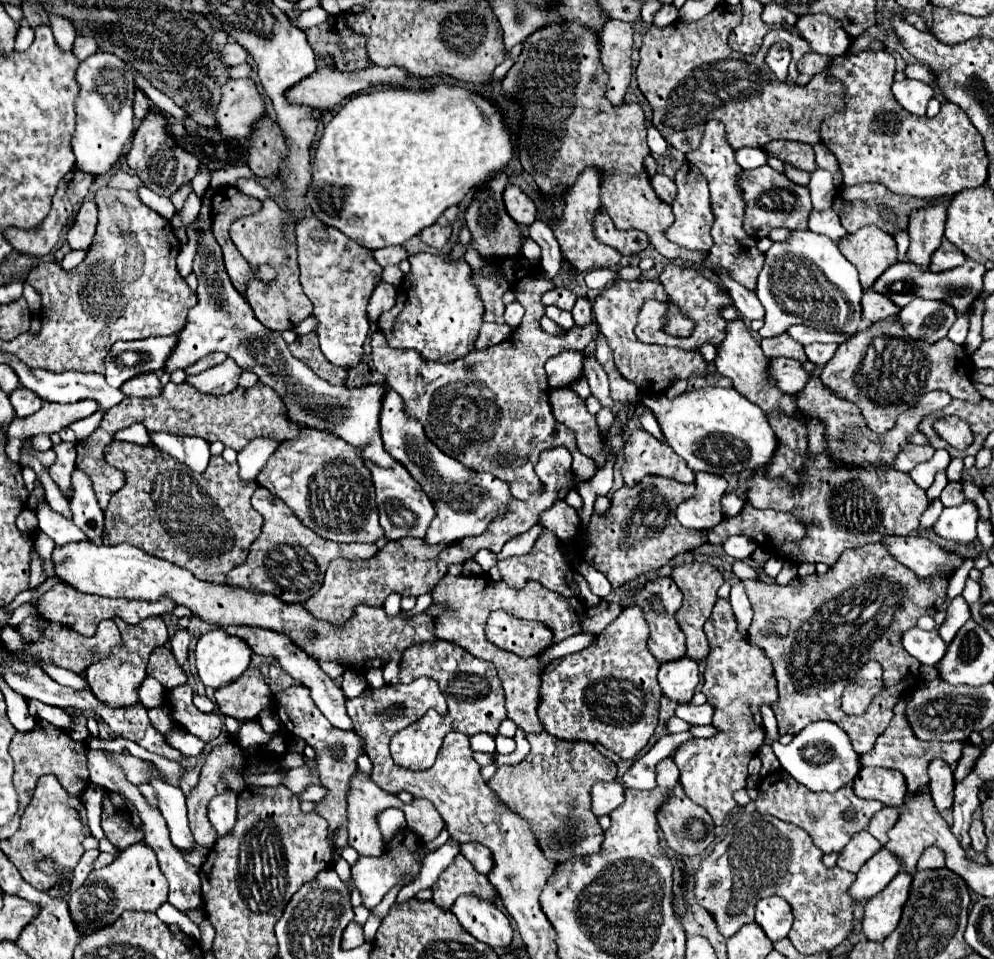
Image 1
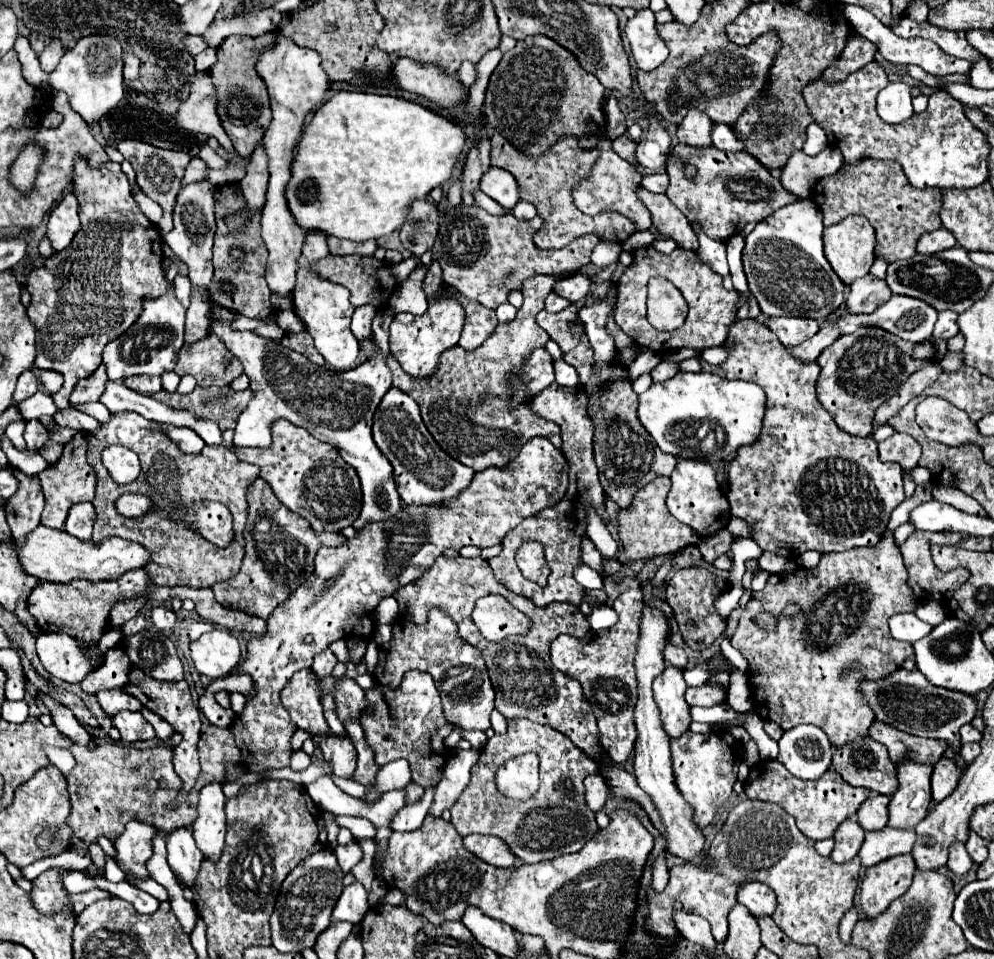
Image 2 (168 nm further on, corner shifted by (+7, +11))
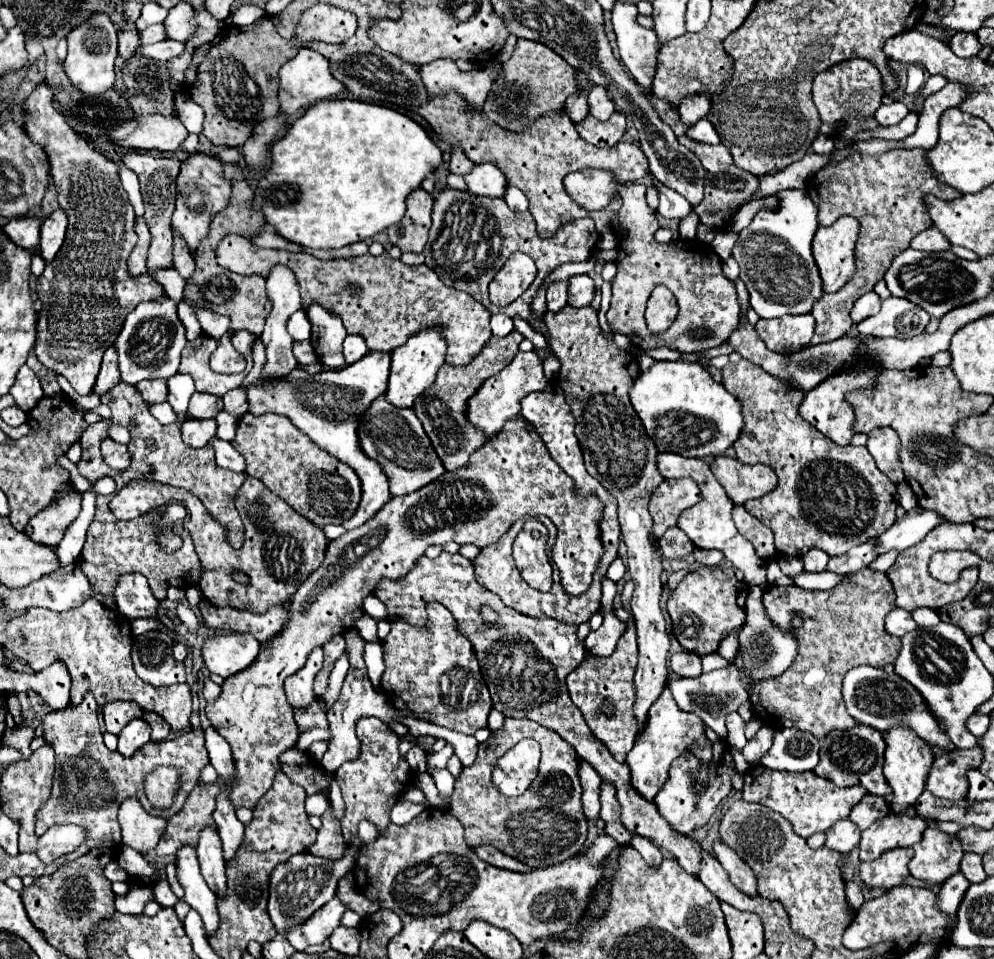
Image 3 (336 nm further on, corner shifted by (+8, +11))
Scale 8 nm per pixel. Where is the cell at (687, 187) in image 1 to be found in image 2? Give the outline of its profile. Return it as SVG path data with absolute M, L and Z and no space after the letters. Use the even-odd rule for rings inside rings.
M679 143L672 148L666 172L669 176L667 197L671 199L671 203L679 211L683 211L687 215L687 219L699 221L705 227L705 233L715 241L725 241L729 235L739 233L743 229L743 225L757 223L759 219L767 219L779 207L795 201L795 197L789 195L781 187L781 181L771 177L771 173L765 167L761 167L761 163L755 157L747 155L745 151L735 151L733 153L733 151L717 151L717 147L713 147L713 145L709 145L709 147L689 147L685 143ZM685 162L697 167L697 175L691 181L687 181L683 173Z

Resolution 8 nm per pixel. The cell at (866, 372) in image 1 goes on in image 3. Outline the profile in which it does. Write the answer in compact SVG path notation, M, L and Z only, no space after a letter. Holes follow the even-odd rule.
M856 355L852 365L830 375L822 383L818 383L812 391L806 393L806 397L800 405L800 415L804 419L808 419L808 423L812 423L820 433L828 435L834 443L848 445L852 441L852 437L856 435L856 431L854 431L856 413L854 413L854 407L846 401L846 397L856 389L874 389L880 373L884 373L884 369L878 367L878 363L870 355Z

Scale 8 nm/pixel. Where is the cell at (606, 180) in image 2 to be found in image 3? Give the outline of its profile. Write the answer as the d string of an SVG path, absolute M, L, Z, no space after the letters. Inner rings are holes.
M582 169L570 173L564 179L566 193L576 205L586 211L600 211L610 205L610 199L622 197L624 205L618 211L620 233L618 233L618 273L612 283L612 301L606 313L612 331L626 335L638 351L652 351L658 347L676 349L680 353L706 351L722 345L740 321L740 303L736 287L722 275L722 259L714 253L708 243L676 239L672 243L658 243L654 233L658 231L656 213L646 203L646 187L642 183L618 183L612 171L604 169ZM656 285L666 285L678 299L680 313L676 323L664 333L652 333L644 321L646 297ZM694 331L706 331L708 337L696 337Z

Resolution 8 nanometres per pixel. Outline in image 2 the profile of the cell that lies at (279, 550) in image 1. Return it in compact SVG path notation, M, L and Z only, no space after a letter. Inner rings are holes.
M255 479L249 485L247 505L249 515L243 531L245 557L241 571L225 583L215 583L211 591L215 593L217 603L221 603L223 607L267 619L271 611L279 603L283 603L297 587L301 587L301 583L305 583L307 577L313 573L313 559L317 549L323 545L343 545L345 537L339 533L315 533L309 527L307 519L299 517L277 501L269 483L263 479ZM263 519L269 519L267 533L257 531L257 525Z

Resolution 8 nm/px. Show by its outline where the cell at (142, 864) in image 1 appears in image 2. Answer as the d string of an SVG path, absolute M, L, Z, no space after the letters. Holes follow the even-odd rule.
M131 819L121 833L121 837L115 841L117 849L117 865L123 871L135 873L137 877L147 879L149 873L145 869L147 859L153 855L153 837L157 829L153 825L147 825L143 821Z

